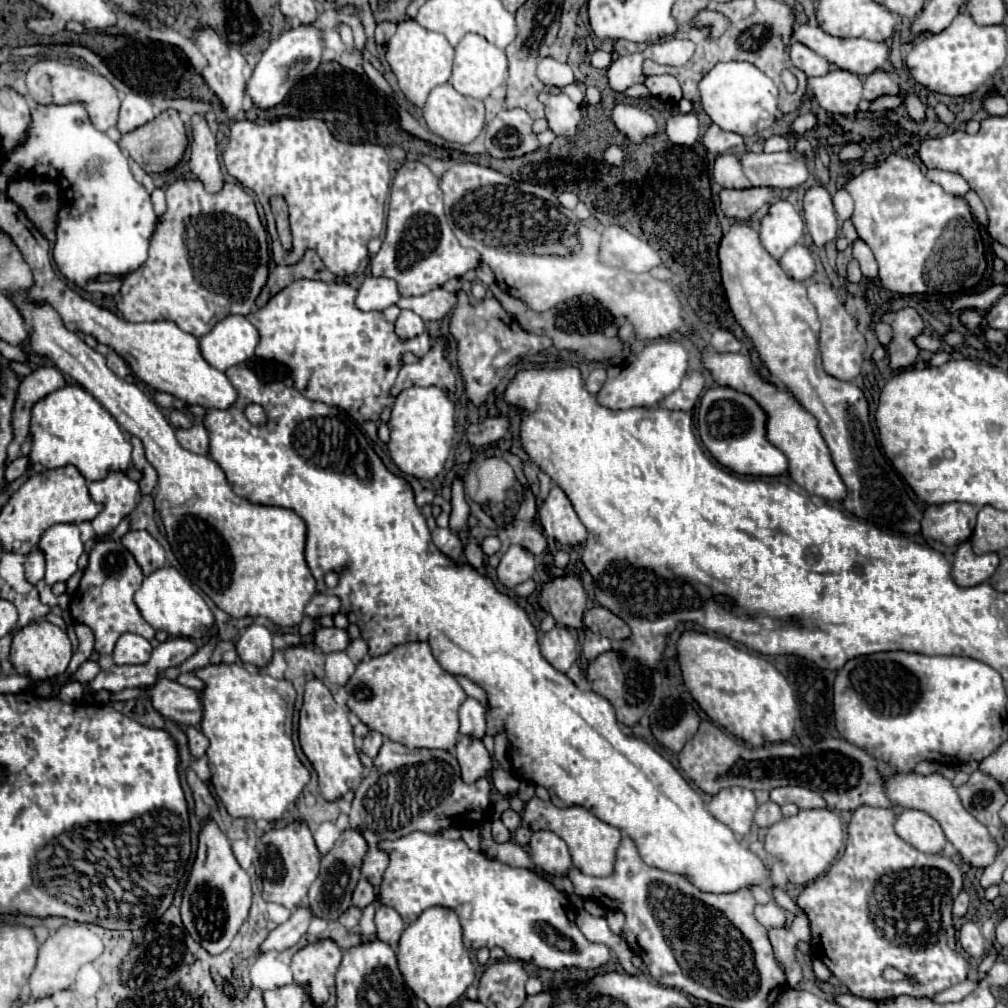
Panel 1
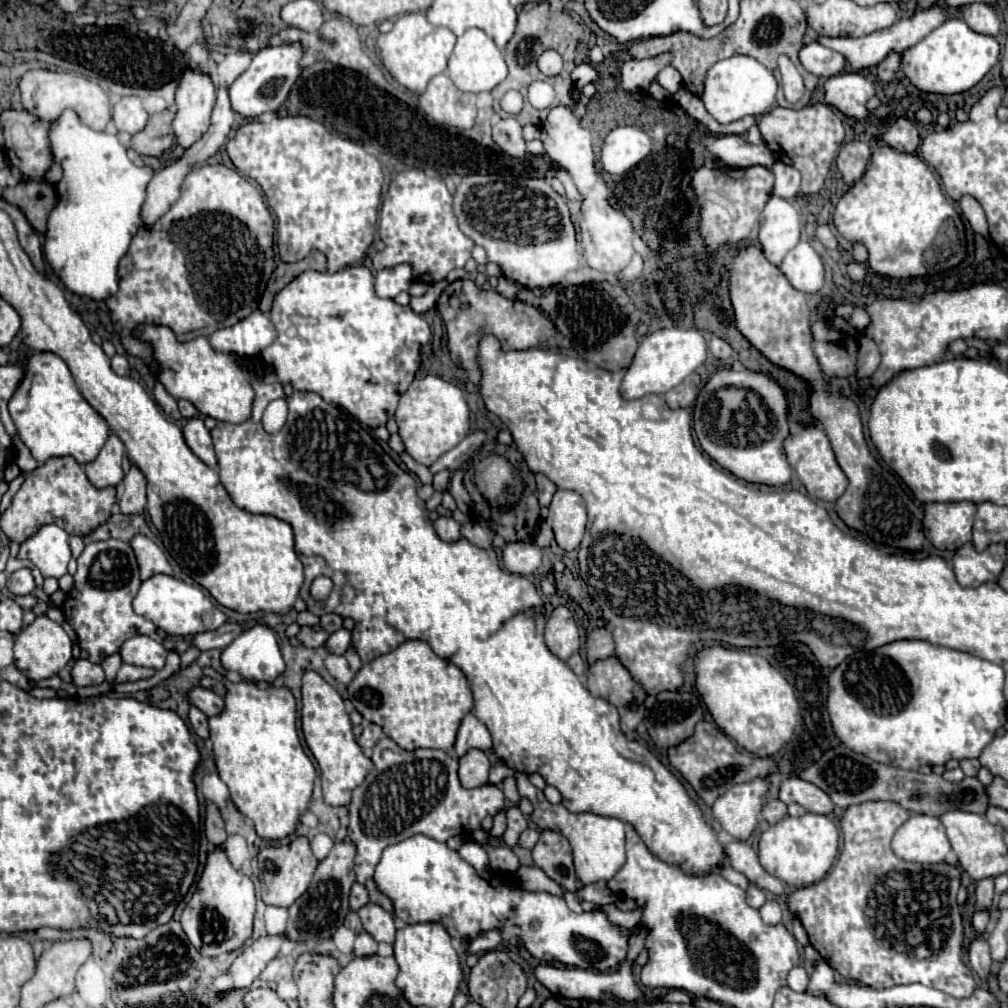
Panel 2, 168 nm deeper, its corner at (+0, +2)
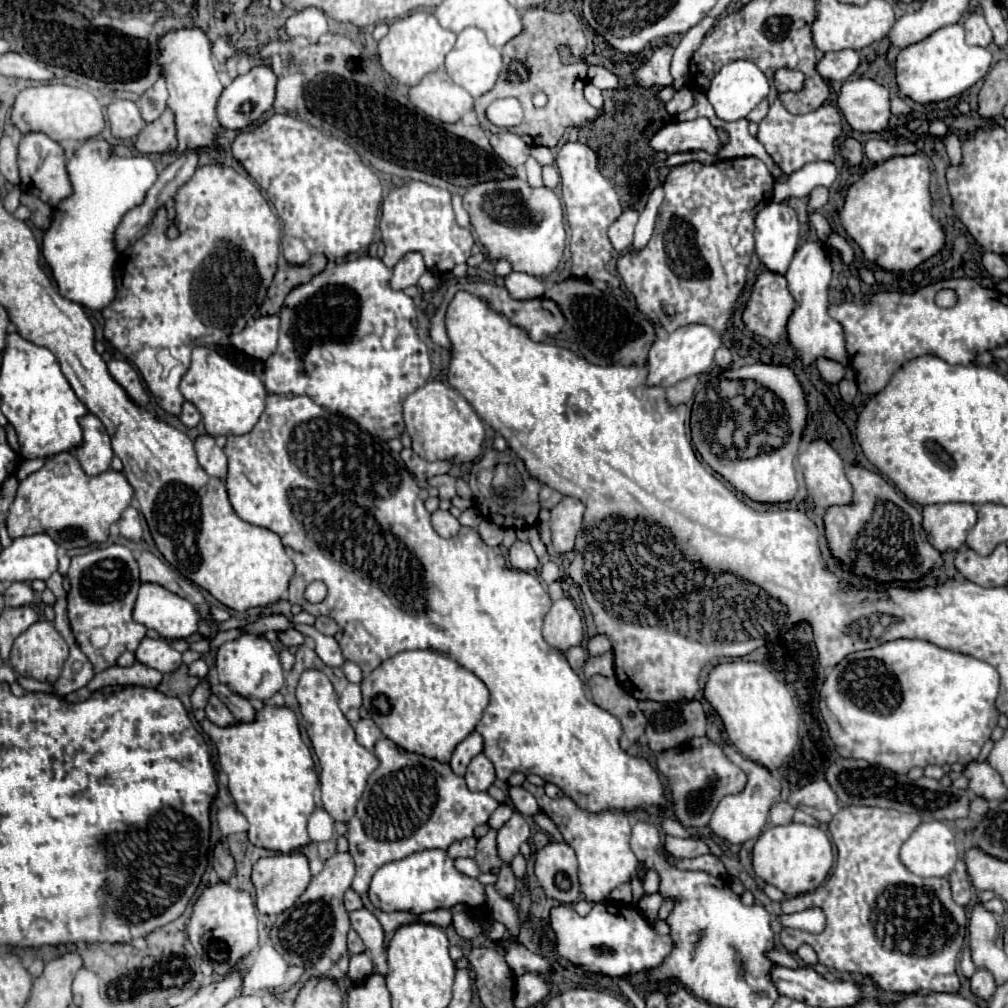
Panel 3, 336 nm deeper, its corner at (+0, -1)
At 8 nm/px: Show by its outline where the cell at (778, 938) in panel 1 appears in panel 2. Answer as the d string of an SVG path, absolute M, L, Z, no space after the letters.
M766 901L766 905L762 905L760 909L760 915L762 915L762 921L766 925L778 925L780 923L780 907L776 901Z

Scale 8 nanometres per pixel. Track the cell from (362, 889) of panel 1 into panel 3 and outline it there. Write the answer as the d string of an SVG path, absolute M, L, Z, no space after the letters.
M348 890L344 894L344 906L348 912L352 912L352 910L360 910L364 904L362 904L362 898L354 890Z

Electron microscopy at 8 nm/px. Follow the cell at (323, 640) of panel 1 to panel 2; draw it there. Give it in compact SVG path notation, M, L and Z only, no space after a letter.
M318 625L314 627L300 627L300 633L296 635L296 639L306 645L306 647L322 647L326 641L328 633L324 629L320 629Z

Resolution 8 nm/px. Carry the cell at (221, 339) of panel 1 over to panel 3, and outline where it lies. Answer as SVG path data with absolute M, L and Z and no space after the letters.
M260 316L252 320L242 332L230 336L230 344L242 352L246 352L252 358L266 360L278 342L278 328L280 318L278 316Z

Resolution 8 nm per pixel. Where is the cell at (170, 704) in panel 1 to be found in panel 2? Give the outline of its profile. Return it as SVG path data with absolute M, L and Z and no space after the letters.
M196 687L190 691L190 699L192 699L192 705L196 705L200 711L204 711L208 717L212 715L218 715L222 709L224 709L224 699L220 695L216 695L214 691L210 689L204 689L204 687Z

